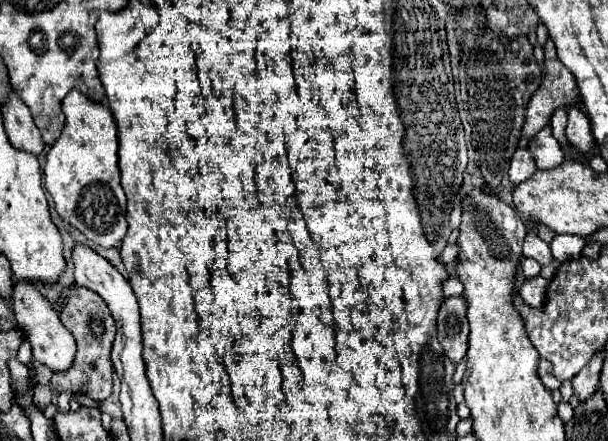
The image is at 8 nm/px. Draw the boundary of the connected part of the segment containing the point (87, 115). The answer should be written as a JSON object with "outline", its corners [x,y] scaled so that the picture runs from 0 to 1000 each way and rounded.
{"outline":[[[117,206],[104,224],[100,243],[107,256],[107,288],[77,347],[74,424],[90,456],[94,483],[120,515],[127,515],[146,546],[166,560],[196,560],[209,528],[209,501],[206,501],[206,438],[199,429],[199,397],[192,374],[192,283],[186,256],[173,238],[150,229],[143,215],[130,206]]]}

